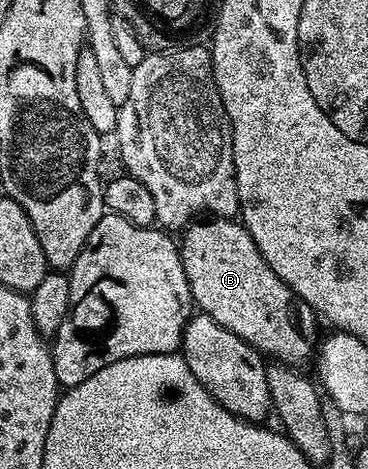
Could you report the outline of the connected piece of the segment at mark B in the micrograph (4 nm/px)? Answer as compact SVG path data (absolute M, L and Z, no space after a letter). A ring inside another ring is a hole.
M226 217L197 219L183 230L182 236L184 238L179 238L178 241L180 262L186 271L186 283L190 283L192 300L199 312L214 319L214 323L226 327L226 331L234 331L238 339L242 339L273 362L285 367L300 367L296 365L313 360L314 350L318 345L317 314L296 296L296 292L286 282L278 279L278 275L274 275L270 263L262 259L254 239L239 220Z

